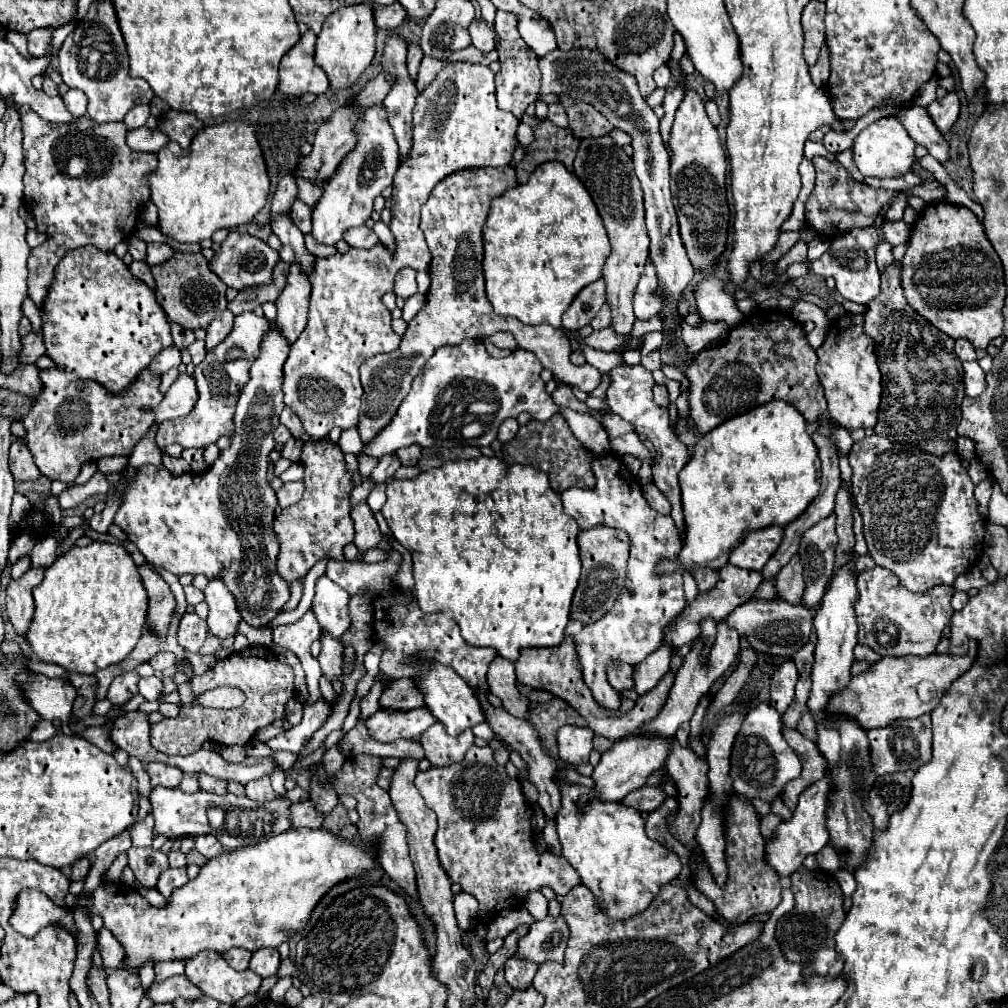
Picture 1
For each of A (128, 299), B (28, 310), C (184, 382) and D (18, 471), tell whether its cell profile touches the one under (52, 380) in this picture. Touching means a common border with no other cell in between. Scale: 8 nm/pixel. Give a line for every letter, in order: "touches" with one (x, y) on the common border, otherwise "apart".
A: touches (101, 383)
B: apart
C: touches (156, 406)
D: touches (33, 458)

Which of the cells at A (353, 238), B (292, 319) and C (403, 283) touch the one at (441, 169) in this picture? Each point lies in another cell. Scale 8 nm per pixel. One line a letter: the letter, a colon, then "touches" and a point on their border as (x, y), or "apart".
A: touches (366, 248)
B: touches (307, 311)
C: touches (398, 272)

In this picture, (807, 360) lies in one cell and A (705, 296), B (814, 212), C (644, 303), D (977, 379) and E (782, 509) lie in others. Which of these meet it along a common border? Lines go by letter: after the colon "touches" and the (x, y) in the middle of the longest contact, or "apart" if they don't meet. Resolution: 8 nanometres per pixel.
A: touches (737, 323)
B: apart
C: apart
D: apart
E: touches (759, 405)

